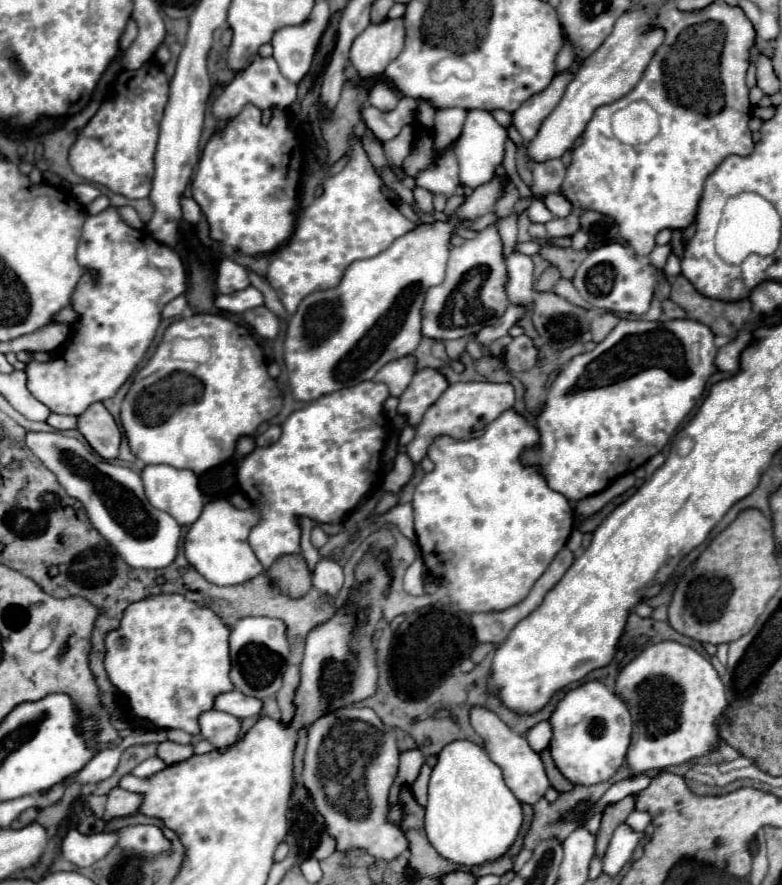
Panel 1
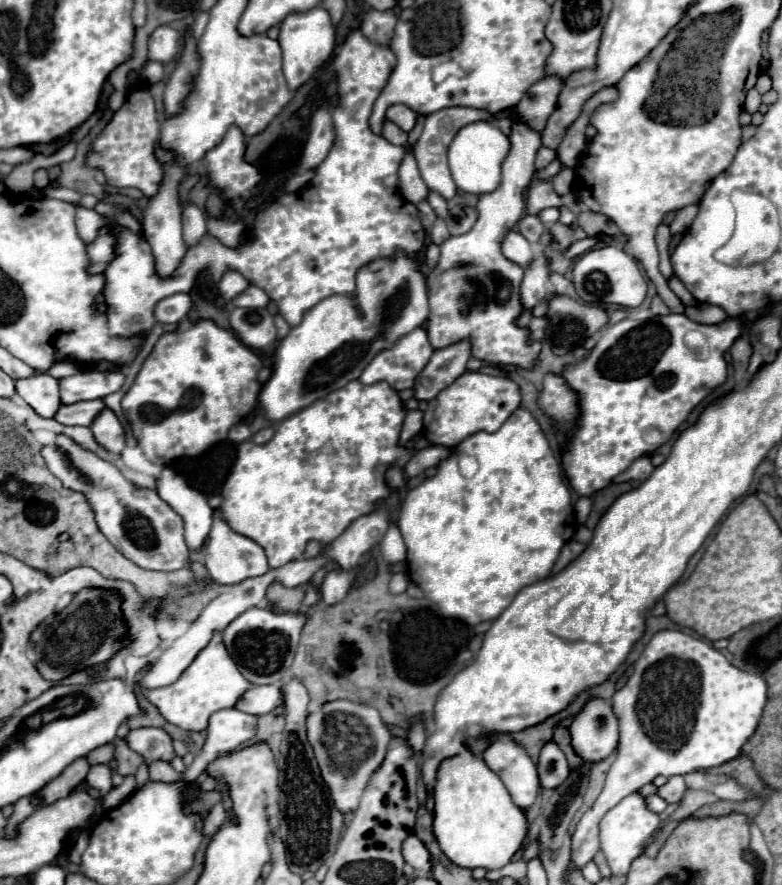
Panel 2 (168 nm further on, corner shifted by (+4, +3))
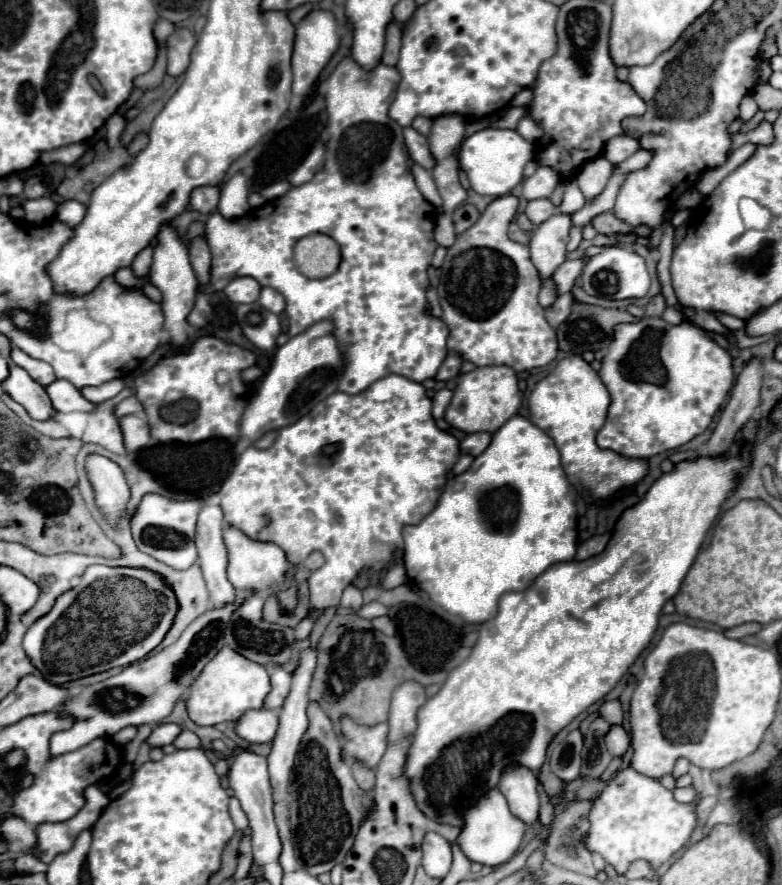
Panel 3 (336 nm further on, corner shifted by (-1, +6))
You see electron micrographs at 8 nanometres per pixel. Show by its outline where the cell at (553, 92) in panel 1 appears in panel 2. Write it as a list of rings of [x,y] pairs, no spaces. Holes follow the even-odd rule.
[[[517,109],[501,111],[499,117],[509,117],[513,121],[509,135],[511,149],[503,161],[501,183],[495,191],[479,195],[475,207],[479,219],[473,229],[465,235],[449,237],[445,243],[441,243],[439,263],[427,277],[431,313],[425,329],[435,349],[469,339],[473,343],[473,353],[479,353],[481,361],[493,365],[531,367],[539,355],[541,343],[529,345],[529,331],[515,325],[515,319],[523,311],[519,303],[519,283],[523,279],[523,269],[503,257],[501,241],[523,217],[523,193],[535,173],[535,157],[541,147],[541,135],[529,123],[521,121]]]

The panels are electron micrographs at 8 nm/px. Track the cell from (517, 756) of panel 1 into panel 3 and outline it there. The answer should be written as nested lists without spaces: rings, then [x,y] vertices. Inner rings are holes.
[[[510,768],[510,772],[502,774],[500,792],[508,800],[510,812],[526,824],[526,828],[532,828],[538,824],[538,810],[540,810],[540,798],[536,792],[538,778],[528,768]]]

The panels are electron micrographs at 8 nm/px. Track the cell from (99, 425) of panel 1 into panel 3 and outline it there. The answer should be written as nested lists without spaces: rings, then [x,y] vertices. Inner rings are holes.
[[[130,414],[130,416],[120,418],[120,424],[122,424],[122,434],[124,434],[124,444],[130,452],[134,452],[142,446],[148,446],[152,442],[150,428],[144,418]]]

